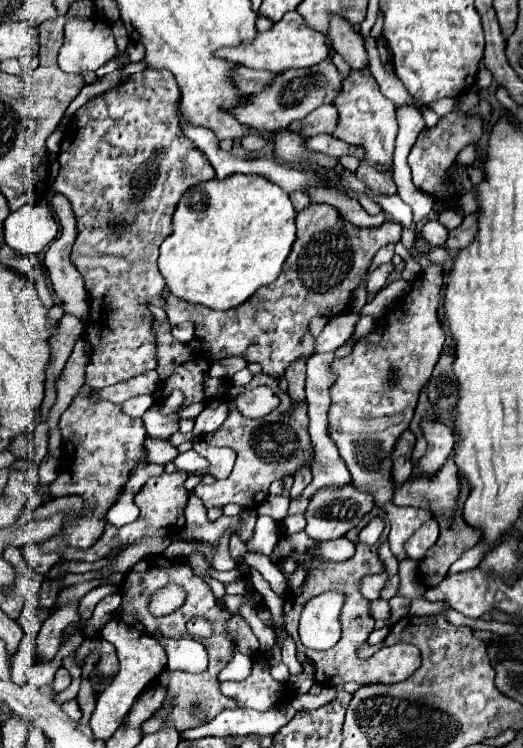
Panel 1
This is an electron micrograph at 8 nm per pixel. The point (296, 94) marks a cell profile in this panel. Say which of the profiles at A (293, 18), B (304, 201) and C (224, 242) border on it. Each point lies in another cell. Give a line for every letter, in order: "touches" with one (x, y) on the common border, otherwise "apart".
A: touches (301, 68)
B: apart
C: apart

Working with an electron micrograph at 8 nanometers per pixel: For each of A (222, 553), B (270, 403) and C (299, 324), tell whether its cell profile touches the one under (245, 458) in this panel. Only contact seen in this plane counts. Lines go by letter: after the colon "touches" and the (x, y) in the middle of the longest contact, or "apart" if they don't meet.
A: apart
B: touches (273, 391)
C: touches (270, 375)

